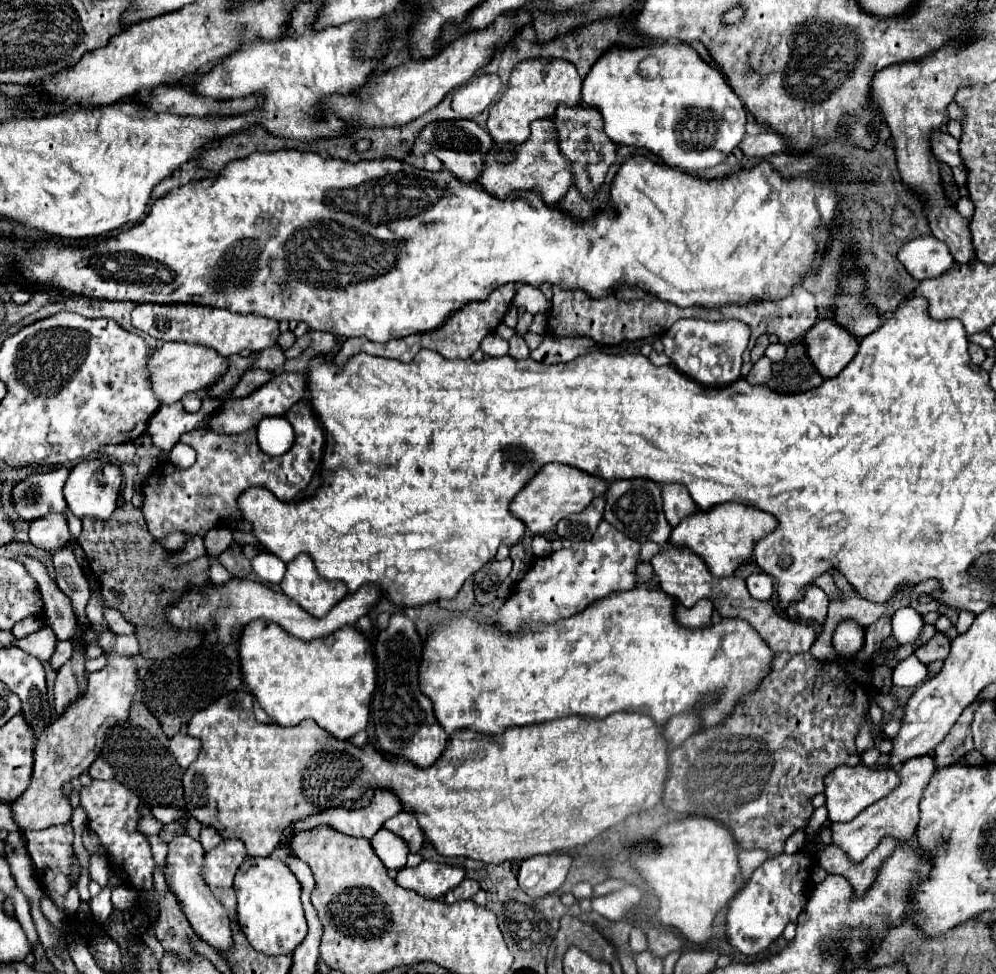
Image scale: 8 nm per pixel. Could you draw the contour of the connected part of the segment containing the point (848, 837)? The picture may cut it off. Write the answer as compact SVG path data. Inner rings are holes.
M911 758L907 760L901 768L901 786L897 786L897 790L893 790L893 794L881 798L879 802L867 806L861 814L857 814L853 820L849 822L835 822L831 826L833 830L833 844L841 846L851 858L853 862L861 862L861 858L865 858L865 854L869 854L869 850L873 850L873 846L877 846L877 842L883 836L893 836L901 842L909 840L919 824L919 804L923 798L925 788L929 786L931 776L937 772L935 760L933 758Z

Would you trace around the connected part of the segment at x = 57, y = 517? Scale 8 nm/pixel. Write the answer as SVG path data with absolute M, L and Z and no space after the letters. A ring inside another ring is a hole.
M51 514L49 518L41 518L41 522L29 524L29 542L43 550L59 550L63 544L71 540L67 530L65 514Z

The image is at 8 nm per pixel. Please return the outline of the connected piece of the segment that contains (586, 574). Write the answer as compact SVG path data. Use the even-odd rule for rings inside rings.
M603 520L591 540L575 542L571 548L561 548L557 552L551 552L549 556L535 558L535 564L525 574L525 578L517 582L515 594L497 610L495 626L503 634L509 634L509 632L517 632L519 628L523 628L525 624L531 624L531 622L551 624L551 622L557 622L561 618L567 618L567 616L573 616L573 614L585 610L595 600L601 600L613 592L623 592L623 590L633 588L637 584L635 572L637 572L637 564L639 564L639 550L641 550L641 544L637 540L627 538L613 524Z

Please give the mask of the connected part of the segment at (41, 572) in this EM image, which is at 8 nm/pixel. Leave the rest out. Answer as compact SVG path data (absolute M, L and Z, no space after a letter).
M15 554L13 558L17 562L21 562L25 566L25 570L29 572L29 576L37 582L39 592L41 592L43 602L45 602L47 624L53 628L55 636L59 640L71 640L79 628L71 598L61 592L61 588L57 586L55 580L51 580L45 564L41 564L39 560L35 560L31 556L25 556L25 554Z

